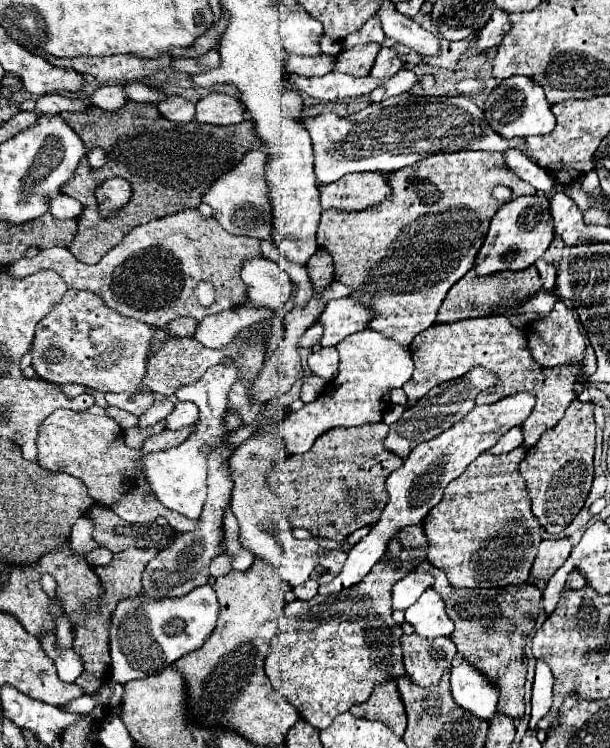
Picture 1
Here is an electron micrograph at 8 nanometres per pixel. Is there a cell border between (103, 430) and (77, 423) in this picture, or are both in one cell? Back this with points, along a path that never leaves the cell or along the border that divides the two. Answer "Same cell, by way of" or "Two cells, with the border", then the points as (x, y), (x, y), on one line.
Same cell, by way of (90, 426)

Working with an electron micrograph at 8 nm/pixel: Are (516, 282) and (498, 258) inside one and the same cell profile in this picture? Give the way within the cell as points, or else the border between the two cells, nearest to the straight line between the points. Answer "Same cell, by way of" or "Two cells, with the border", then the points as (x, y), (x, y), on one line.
Two cells, with the border (471, 271), (475, 272), (476, 276), (486, 277), (491, 276), (493, 273), (519, 272), (535, 264)

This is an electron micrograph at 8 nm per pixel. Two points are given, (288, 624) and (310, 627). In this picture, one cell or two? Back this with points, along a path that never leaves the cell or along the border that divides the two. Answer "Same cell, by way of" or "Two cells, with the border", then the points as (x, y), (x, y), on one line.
Same cell, by way of (299, 625)

